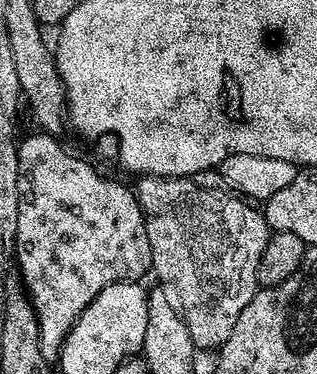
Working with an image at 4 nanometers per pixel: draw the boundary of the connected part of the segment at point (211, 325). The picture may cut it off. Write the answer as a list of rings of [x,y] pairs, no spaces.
[[[142,176],[136,182],[151,246],[152,271],[157,271],[166,284],[162,285],[175,297],[194,349],[220,349],[231,338],[243,306],[259,291],[257,271],[271,235],[268,222],[242,197],[203,190],[191,178]]]

